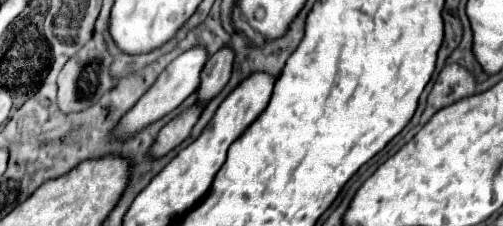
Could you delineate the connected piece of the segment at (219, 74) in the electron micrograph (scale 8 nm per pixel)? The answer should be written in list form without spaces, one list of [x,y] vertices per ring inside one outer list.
[[[226,44],[222,50],[218,50],[216,54],[210,56],[210,60],[206,62],[204,70],[202,70],[202,82],[198,88],[198,100],[202,102],[210,102],[230,80],[230,72],[232,72],[232,64],[234,64],[234,50],[230,48],[230,44]]]

